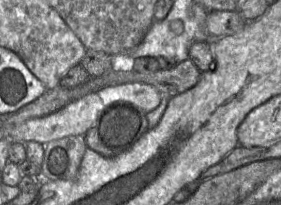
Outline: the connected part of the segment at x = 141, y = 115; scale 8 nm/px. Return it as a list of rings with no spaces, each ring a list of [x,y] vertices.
[[[128,101],[109,104],[86,132],[87,147],[109,158],[121,154],[149,129],[146,114]]]

